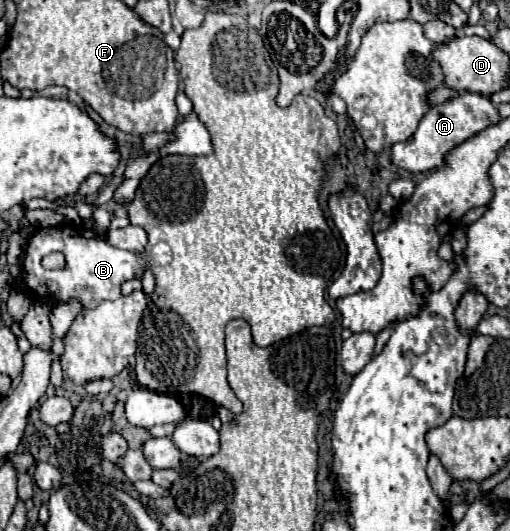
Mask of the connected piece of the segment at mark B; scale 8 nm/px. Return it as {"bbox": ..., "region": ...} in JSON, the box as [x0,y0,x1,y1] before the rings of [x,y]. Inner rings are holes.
{"bbox":[22,226,146,308],"region":[[[54,226],[38,228],[36,234],[26,244],[26,256],[22,262],[22,286],[32,284],[30,294],[40,300],[66,302],[70,298],[80,298],[84,308],[96,308],[102,300],[116,300],[120,296],[120,284],[130,278],[140,278],[146,270],[146,262],[140,254],[114,248],[106,238],[94,234],[84,226]],[[52,252],[64,252],[64,270],[46,270],[42,258]]]}

